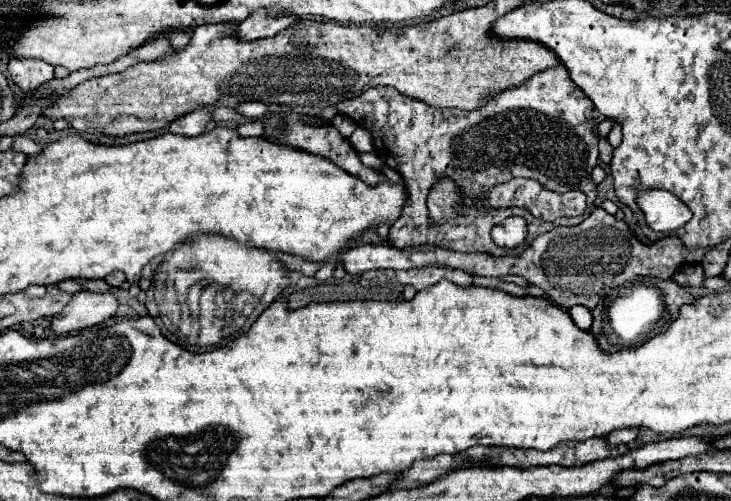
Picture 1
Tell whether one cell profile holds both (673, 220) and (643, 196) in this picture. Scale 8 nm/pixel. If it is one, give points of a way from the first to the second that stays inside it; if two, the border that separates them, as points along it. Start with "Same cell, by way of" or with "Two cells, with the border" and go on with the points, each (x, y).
Same cell, by way of (658, 205)

